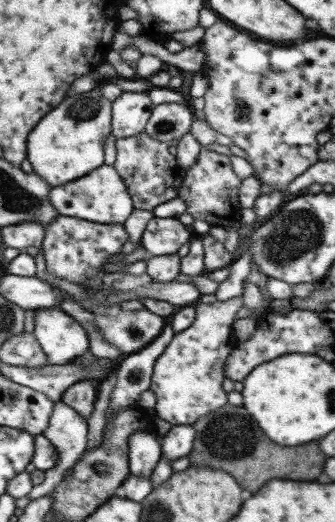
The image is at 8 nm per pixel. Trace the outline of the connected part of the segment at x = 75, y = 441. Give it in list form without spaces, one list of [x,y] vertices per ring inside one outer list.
[[[60,400],[53,403],[53,408],[48,420],[48,427],[42,432],[42,437],[48,439],[50,444],[56,449],[58,459],[56,465],[44,472],[42,483],[32,486],[32,489],[26,494],[30,500],[49,495],[49,493],[57,486],[57,483],[64,477],[64,473],[69,467],[72,467],[77,459],[86,449],[87,420],[85,420],[74,409],[68,407]]]

